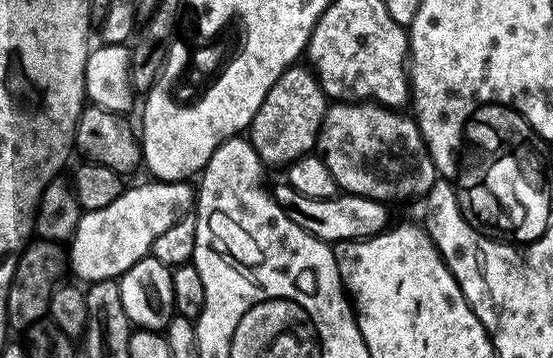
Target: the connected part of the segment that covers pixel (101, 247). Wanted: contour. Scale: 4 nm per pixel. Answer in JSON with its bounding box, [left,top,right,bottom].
[66,181,195,283]

